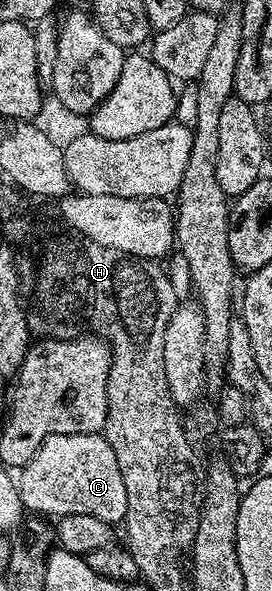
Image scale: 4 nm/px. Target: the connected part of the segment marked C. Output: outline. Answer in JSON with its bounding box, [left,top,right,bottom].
[17,434,127,526]

